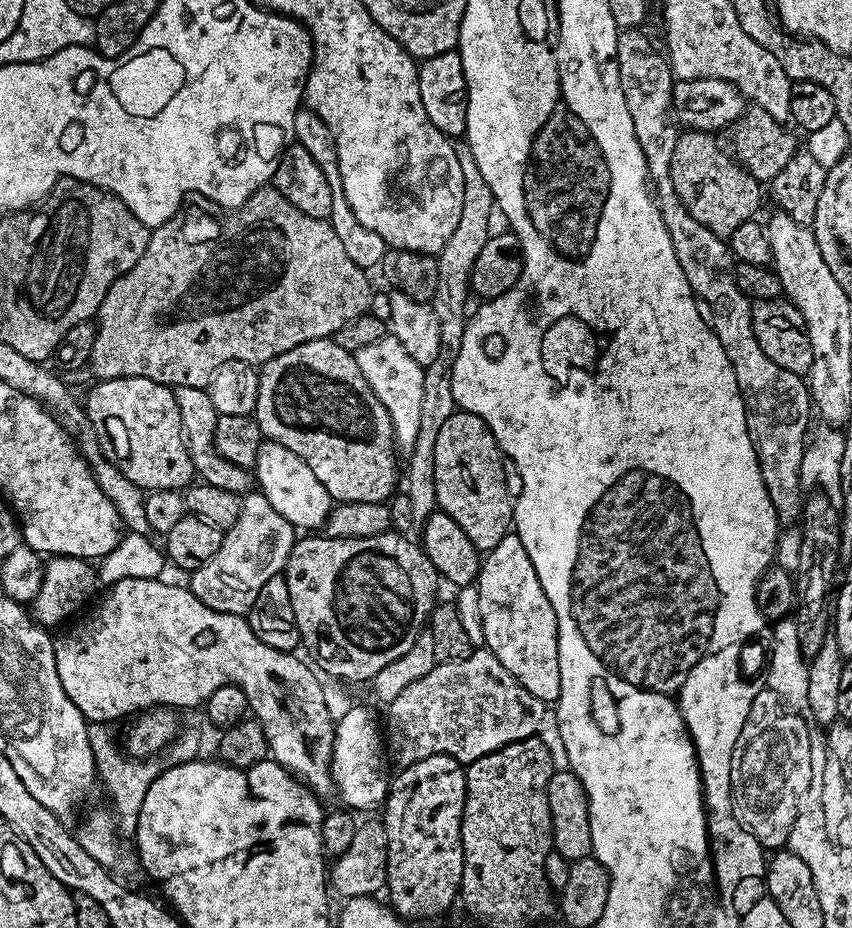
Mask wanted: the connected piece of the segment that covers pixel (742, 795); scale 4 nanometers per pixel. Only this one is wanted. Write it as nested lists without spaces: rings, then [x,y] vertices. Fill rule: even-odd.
[[[765,686],[758,698],[754,698],[738,742],[734,742],[730,770],[734,808],[740,823],[765,850],[780,850],[787,845],[796,815],[814,779],[809,721],[804,721],[800,714],[789,708],[777,692]]]

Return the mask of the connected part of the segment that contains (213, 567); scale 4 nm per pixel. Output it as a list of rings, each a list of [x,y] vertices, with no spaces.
[[[252,490],[242,498],[242,502],[239,518],[234,526],[224,532],[218,553],[189,575],[188,587],[211,609],[244,616],[266,582],[281,575],[298,539],[298,532],[270,505],[263,492]]]

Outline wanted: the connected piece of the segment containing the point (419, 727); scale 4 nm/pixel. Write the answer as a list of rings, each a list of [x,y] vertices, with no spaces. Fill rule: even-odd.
[[[473,650],[470,658],[437,662],[434,670],[430,670],[430,674],[418,678],[418,682],[413,682],[412,685],[406,686],[406,690],[402,690],[402,694],[398,694],[398,698],[394,698],[394,702],[387,705],[388,732],[386,728],[386,752],[390,757],[391,763],[397,769],[409,768],[414,762],[418,762],[422,758],[430,758],[431,756],[449,756],[450,758],[454,758],[459,764],[467,766],[478,758],[482,758],[502,746],[537,735],[546,719],[544,708],[546,708],[545,701],[534,698],[534,694],[530,694],[530,690],[526,690],[526,686],[522,686],[522,682],[518,682],[518,678],[514,678],[514,674],[510,674],[510,670],[506,670],[506,666],[502,666],[502,662],[498,662],[498,658],[494,658],[492,652],[487,650]]]

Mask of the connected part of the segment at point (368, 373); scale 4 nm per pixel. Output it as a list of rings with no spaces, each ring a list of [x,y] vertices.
[[[391,334],[384,336],[370,346],[362,346],[362,350],[355,352],[358,370],[362,370],[362,378],[374,390],[378,402],[386,406],[386,414],[390,416],[397,449],[407,454],[414,450],[414,438],[418,438],[418,417],[422,415],[422,382],[424,370],[422,365],[414,362],[402,342]]]

